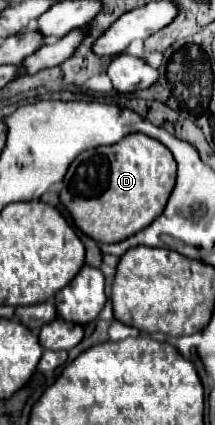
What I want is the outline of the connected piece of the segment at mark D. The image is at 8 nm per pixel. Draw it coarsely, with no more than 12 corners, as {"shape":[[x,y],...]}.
{"shape":[[126,134],[76,156],[60,202],[86,236],[120,242],[162,214],[170,150]]}

